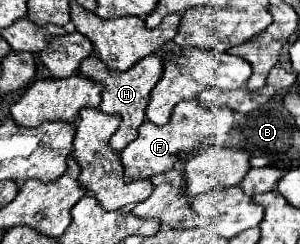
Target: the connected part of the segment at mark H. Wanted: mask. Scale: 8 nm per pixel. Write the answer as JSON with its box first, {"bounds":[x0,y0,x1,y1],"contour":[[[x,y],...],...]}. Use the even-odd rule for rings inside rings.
{"bounds":[79,51,163,151],"contour":[[[157,51],[157,53],[149,55],[149,57],[143,57],[137,65],[133,65],[125,73],[123,71],[111,71],[111,69],[107,69],[107,65],[97,55],[91,55],[91,57],[87,57],[87,59],[81,61],[79,71],[81,71],[81,75],[85,75],[85,77],[89,77],[89,79],[99,81],[99,83],[105,85],[105,89],[103,89],[103,101],[101,101],[99,109],[103,113],[121,115],[121,125],[115,131],[115,135],[111,137],[109,145],[115,151],[125,149],[133,139],[137,139],[137,129],[145,121],[145,109],[147,109],[147,103],[149,103],[151,89],[157,85],[157,81],[163,75],[163,53]]]}

